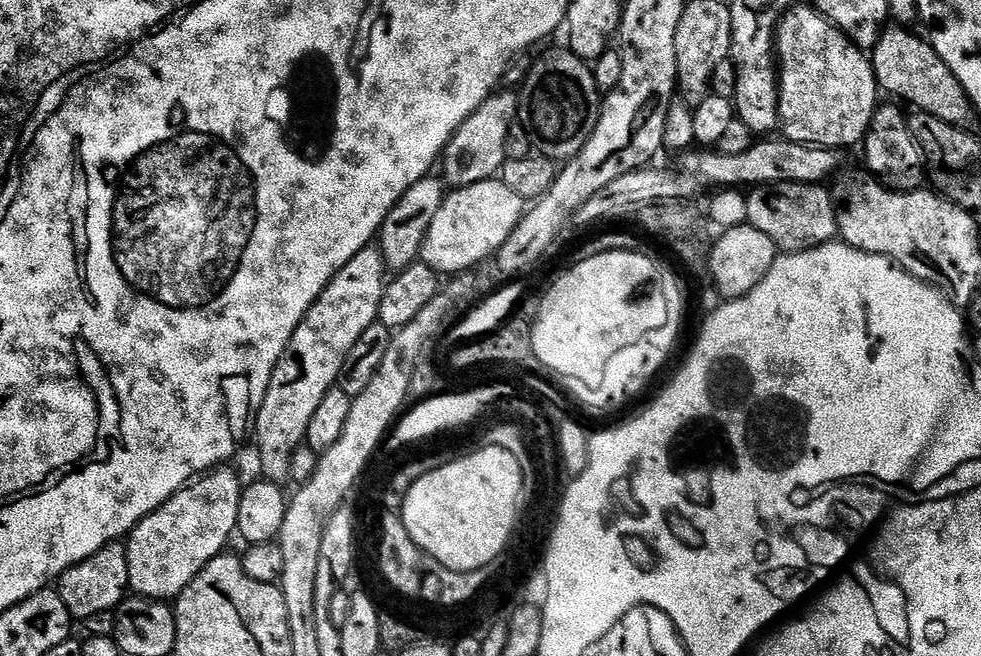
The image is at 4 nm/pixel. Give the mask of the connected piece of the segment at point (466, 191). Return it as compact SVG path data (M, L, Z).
M500 178L483 180L449 191L424 239L423 263L436 273L461 274L483 265L497 252L520 224L526 213L526 200L506 186Z

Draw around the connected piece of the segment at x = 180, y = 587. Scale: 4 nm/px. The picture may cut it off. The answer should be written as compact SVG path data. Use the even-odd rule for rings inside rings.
M224 466L203 478L175 492L158 510L154 510L148 517L141 520L132 529L126 540L128 550L128 565L130 578L128 587L133 593L145 596L148 600L175 601L180 593L190 586L190 582L215 556L221 555L228 544L228 539L233 538L237 531L236 519L238 518L239 504L242 493L242 483L230 470Z

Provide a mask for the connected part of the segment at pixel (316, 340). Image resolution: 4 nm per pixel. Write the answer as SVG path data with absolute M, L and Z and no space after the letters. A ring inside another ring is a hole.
M369 246L364 248L349 262L344 269L336 274L334 279L328 283L326 290L322 290L322 294L316 299L310 306L310 310L302 318L302 322L294 330L294 334L290 338L290 342L286 346L286 350L282 354L282 358L278 362L278 366L272 372L272 377L268 383L268 389L266 390L265 401L262 402L260 411L255 415L254 419L254 434L256 430L256 452L260 455L260 464L264 467L263 474L269 481L273 482L283 482L288 476L288 471L292 468L292 455L296 452L296 447L303 445L305 443L306 437L308 435L308 427L310 426L310 420L314 418L314 412L322 406L322 400L326 398L326 394L331 388L337 387L338 381L336 380L340 376L340 371L344 368L344 363L348 360L348 355L356 348L356 343L367 334L372 328L372 323L375 325L379 317L380 303L382 302L384 295L386 293L386 282L384 286L384 272L386 273L386 265L383 256L380 254L379 247Z

